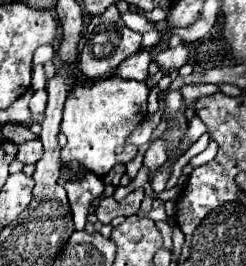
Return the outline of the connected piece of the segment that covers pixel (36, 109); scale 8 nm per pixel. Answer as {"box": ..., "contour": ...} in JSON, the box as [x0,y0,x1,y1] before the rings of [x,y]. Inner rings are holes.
{"box":[29,90,47,114],"contour":[[[39,90],[39,92],[35,92],[35,94],[33,94],[29,108],[31,108],[31,112],[33,112],[33,114],[43,114],[45,104],[47,104],[47,90]]]}

